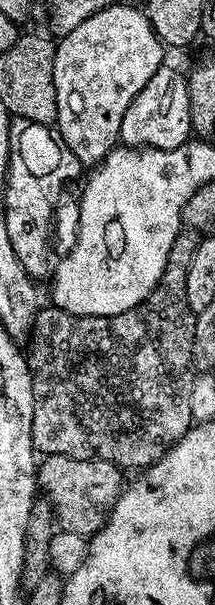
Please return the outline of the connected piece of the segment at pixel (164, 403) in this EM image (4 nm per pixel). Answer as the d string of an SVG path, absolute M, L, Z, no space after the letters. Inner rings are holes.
M182 229L175 237L175 245L171 245L169 260L165 266L165 272L161 282L153 290L149 298L137 306L127 309L118 315L72 315L56 305L42 306L33 318L33 326L28 332L29 347L27 346L27 358L29 371L33 374L33 424L31 425L31 437L33 438L33 450L42 456L62 455L63 457L75 457L76 459L102 459L111 461L116 467L124 468L127 465L139 465L146 468L152 463L158 463L178 441L194 426L191 417L191 385L195 378L193 366L193 321L194 312L189 310L185 302L178 301L183 295L185 270L189 267L191 257L195 253L199 242L198 232Z

